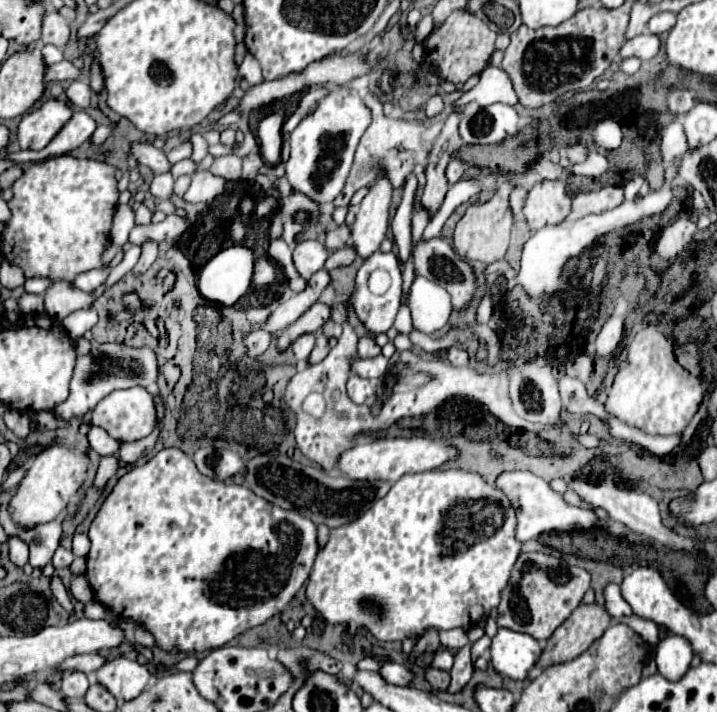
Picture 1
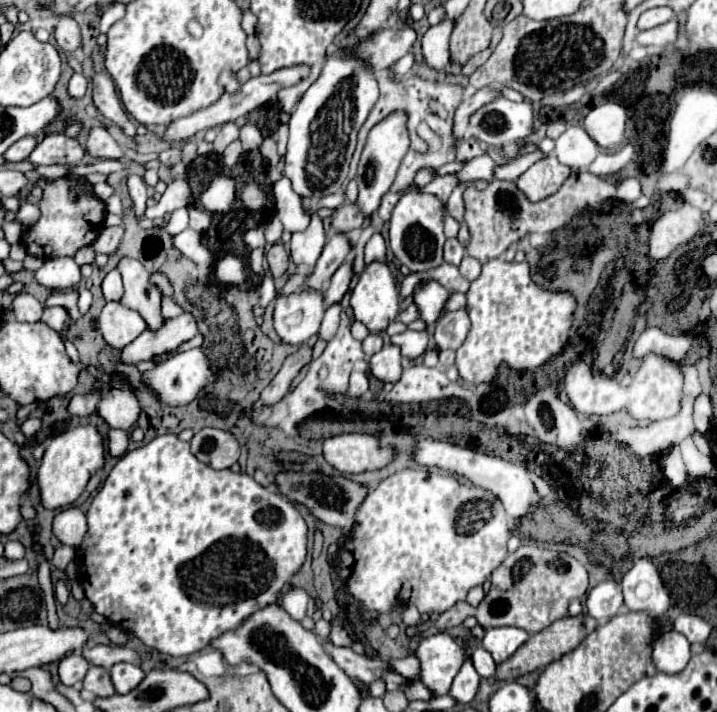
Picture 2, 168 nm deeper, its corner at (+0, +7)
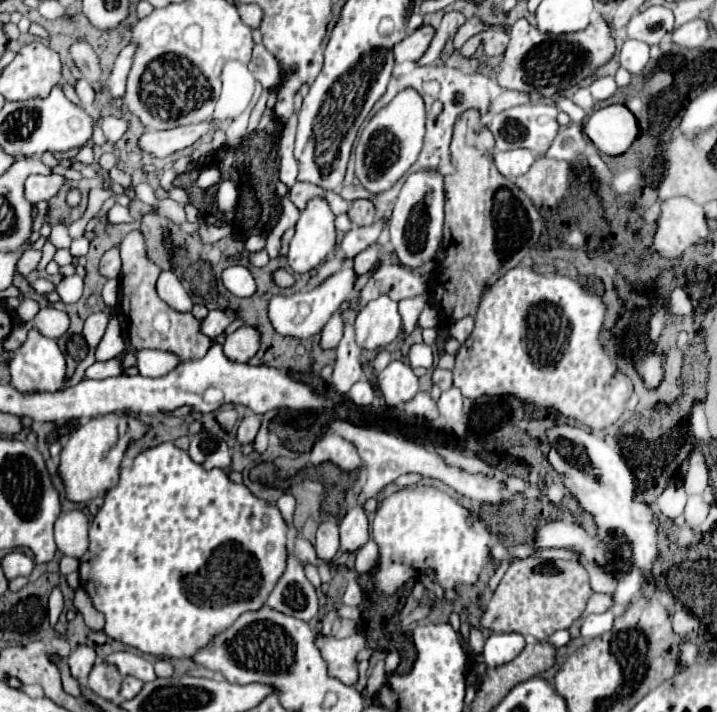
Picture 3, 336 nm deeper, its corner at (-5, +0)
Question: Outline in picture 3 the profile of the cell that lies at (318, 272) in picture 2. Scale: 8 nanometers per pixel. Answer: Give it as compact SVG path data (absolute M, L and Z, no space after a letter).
M376 220L372 226L362 226L362 228L352 228L346 232L342 244L340 244L340 252L344 260L354 258L356 254L360 254L362 250L366 250L368 246L376 244L380 240L380 234L384 230L384 220Z

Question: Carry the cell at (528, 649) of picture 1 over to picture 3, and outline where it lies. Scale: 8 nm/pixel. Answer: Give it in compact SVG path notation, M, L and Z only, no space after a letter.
M490 634L484 646L484 660L490 668L508 664L514 660L526 646L526 640L522 634Z

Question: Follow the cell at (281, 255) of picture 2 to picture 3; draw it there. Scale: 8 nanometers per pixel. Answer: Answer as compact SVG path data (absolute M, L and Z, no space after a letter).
M278 268L274 272L274 282L280 286L280 288L290 288L294 284L294 276L290 272L286 272L284 268Z

